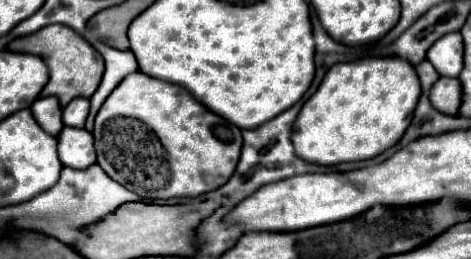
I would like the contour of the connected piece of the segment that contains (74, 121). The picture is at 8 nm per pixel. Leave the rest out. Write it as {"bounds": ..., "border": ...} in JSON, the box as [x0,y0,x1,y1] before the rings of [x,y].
{"bounds":[63,99,89,127],"border":[[[73,99],[65,109],[63,109],[63,123],[67,127],[83,127],[85,119],[89,113],[89,99]]]}

